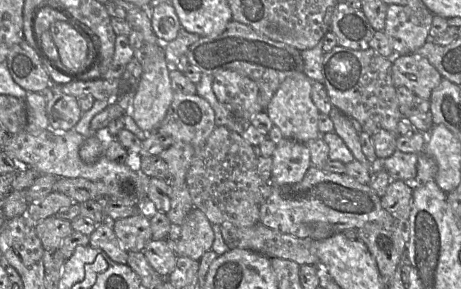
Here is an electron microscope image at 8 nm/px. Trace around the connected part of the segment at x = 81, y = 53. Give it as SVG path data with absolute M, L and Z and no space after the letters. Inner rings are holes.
M56 21L49 28L52 39L58 49L60 60L72 73L79 72L91 64L93 55L92 37L80 27L71 26L70 22Z

